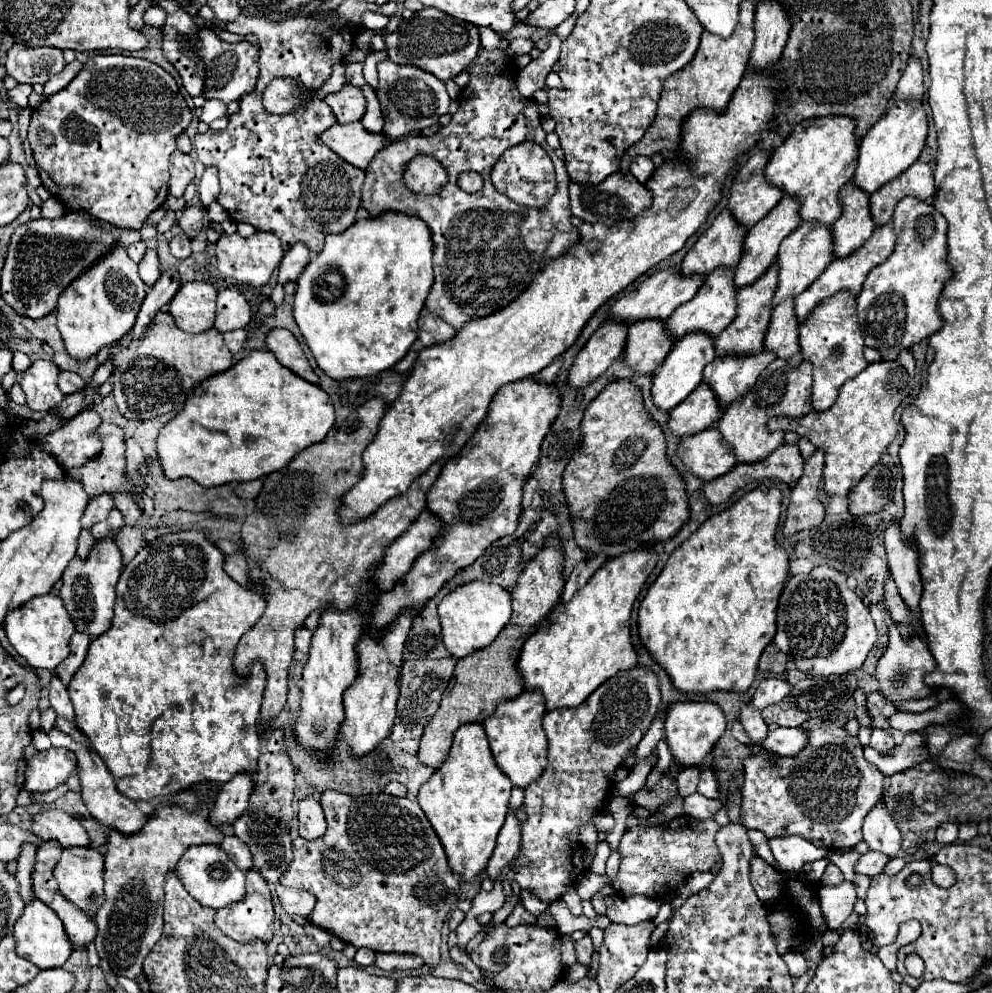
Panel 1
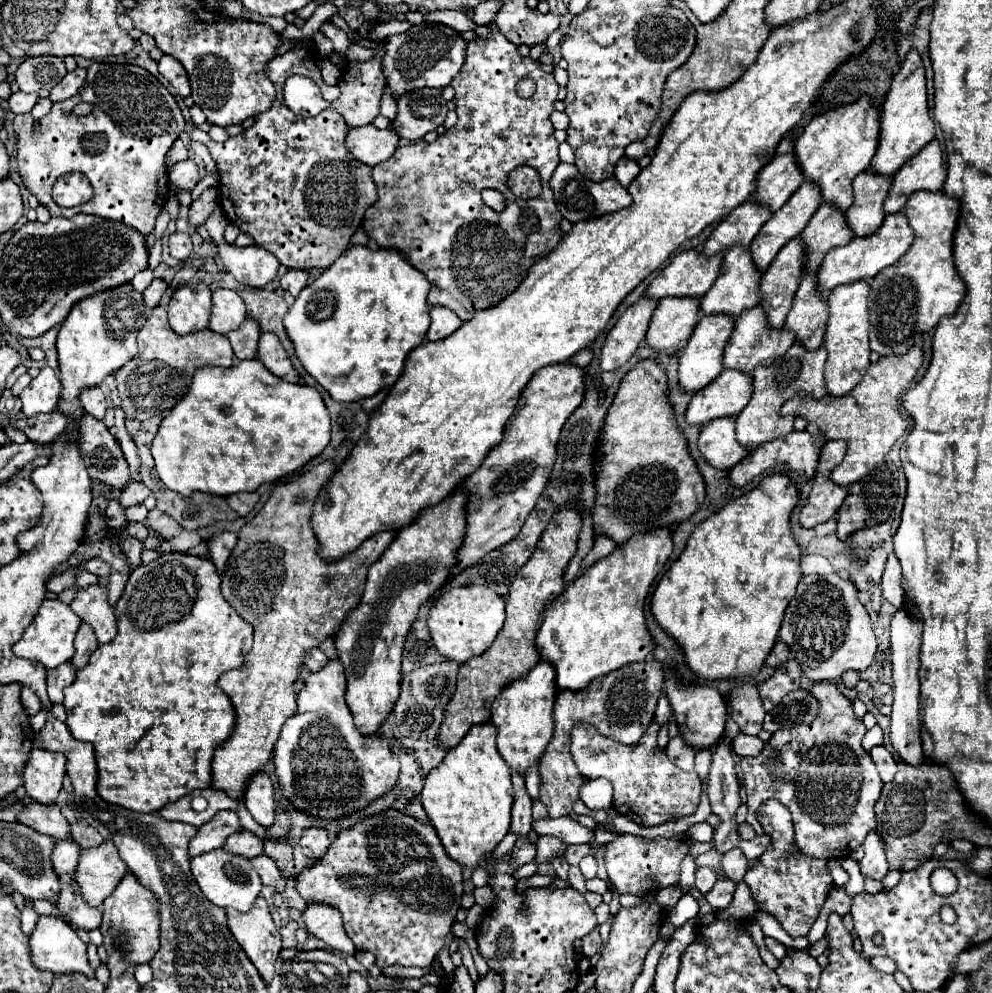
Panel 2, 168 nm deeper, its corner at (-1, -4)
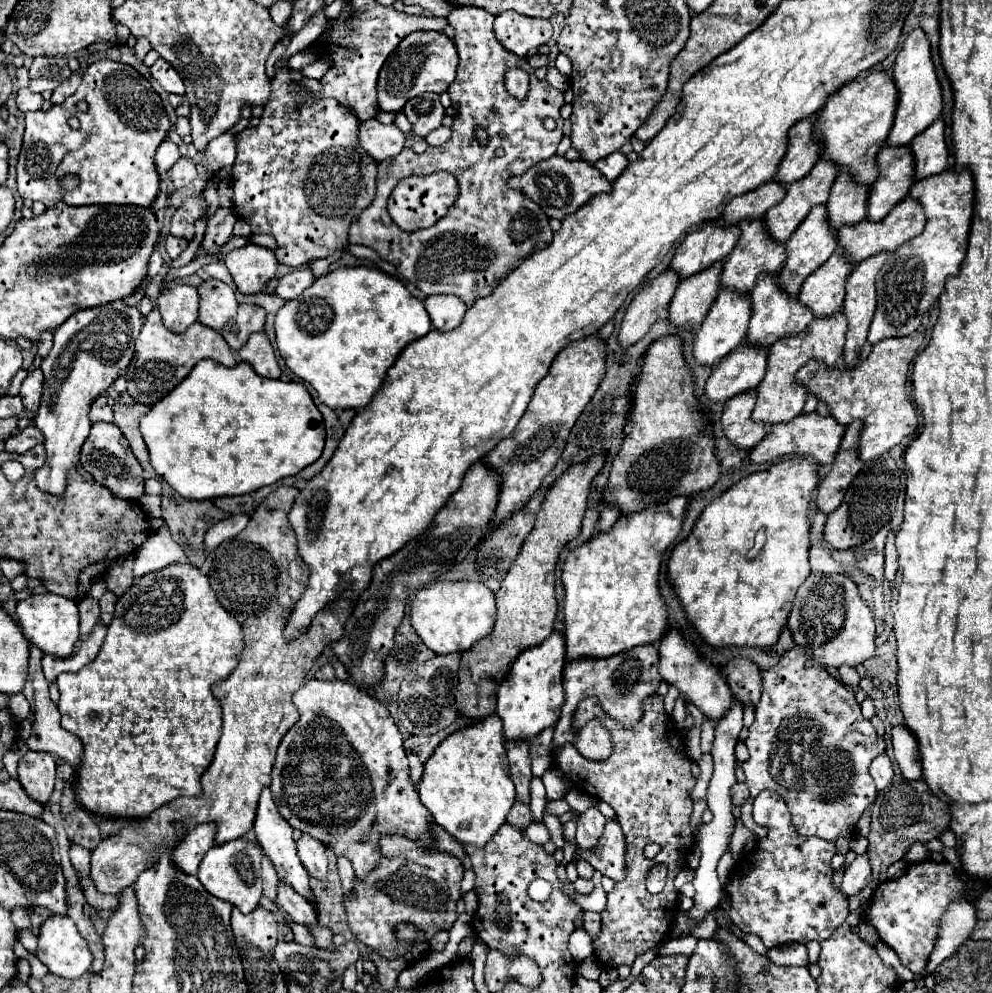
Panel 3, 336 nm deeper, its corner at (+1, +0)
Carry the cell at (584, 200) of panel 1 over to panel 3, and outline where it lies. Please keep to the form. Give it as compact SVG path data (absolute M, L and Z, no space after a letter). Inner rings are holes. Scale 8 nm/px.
M553 155L551 159L545 159L537 165L533 165L525 175L511 177L509 187L523 191L527 197L531 197L549 217L563 219L565 215L575 213L579 207L583 207L591 197L599 193L613 191L613 185L599 173L597 167L587 165L585 161L567 161L565 157Z

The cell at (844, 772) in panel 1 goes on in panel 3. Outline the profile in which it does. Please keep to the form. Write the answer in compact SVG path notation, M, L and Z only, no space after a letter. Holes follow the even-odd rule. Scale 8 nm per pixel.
M793 647L779 659L775 667L761 673L763 693L761 701L755 707L755 723L749 727L749 737L745 739L751 757L745 763L739 763L745 771L747 787L751 793L741 807L741 821L758 839L767 835L768 829L753 821L751 803L759 791L769 789L785 799L799 835L815 835L835 843L839 837L855 837L855 825L861 813L869 809L869 805L873 805L877 797L877 787L873 785L869 765L877 755L885 753L885 741L883 737L875 735L873 725L861 715L861 709L851 689L847 689L845 685L841 685L841 681L829 675L827 669L805 667L803 661L803 649Z

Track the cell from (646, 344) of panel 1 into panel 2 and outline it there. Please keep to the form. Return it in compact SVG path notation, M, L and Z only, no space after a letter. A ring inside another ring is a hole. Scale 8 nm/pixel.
M665 297L659 301L645 341L655 351L679 353L687 345L697 323L697 297Z

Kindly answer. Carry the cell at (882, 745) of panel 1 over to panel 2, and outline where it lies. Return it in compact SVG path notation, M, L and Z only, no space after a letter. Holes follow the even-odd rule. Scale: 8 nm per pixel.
M883 745L871 749L871 757L873 757L875 765L877 765L877 771L881 775L881 781L883 783L893 781L893 777L897 773L897 761L895 761L895 757Z

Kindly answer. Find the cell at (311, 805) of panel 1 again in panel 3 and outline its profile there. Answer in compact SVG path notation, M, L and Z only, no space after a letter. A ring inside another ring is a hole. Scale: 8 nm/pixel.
M303 833L301 839L297 841L297 849L299 849L301 863L305 865L305 869L309 871L309 875L317 877L317 879L325 879L325 875L327 875L325 845L321 841L309 837L307 833Z

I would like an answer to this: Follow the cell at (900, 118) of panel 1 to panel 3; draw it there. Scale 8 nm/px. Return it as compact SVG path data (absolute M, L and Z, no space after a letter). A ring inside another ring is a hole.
M913 29L893 65L893 81L897 87L897 109L895 109L895 119L891 133L887 137L887 147L903 147L909 145L913 137L917 137L921 131L925 131L941 113L941 87L935 75L935 67L931 61L931 51L929 51L929 41L927 35L921 29Z

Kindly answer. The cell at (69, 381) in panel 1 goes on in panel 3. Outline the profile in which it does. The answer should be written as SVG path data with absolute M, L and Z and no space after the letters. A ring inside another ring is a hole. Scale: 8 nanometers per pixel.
M105 395L97 397L97 401L93 401L93 405L89 409L89 417L91 417L91 421L113 421L113 409L109 407Z

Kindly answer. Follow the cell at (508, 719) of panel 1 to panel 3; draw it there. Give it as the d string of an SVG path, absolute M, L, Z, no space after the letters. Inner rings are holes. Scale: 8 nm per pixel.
M561 631L547 637L545 643L527 649L517 657L509 675L497 691L497 715L503 721L505 741L531 741L543 729L553 727L563 705L563 667L565 667L565 639Z

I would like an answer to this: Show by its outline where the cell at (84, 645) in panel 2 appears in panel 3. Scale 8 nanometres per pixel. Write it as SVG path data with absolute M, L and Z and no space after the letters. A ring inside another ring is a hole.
M83 597L83 601L79 601L79 631L81 635L91 633L91 629L97 623L97 615L99 615L99 605L93 597Z

